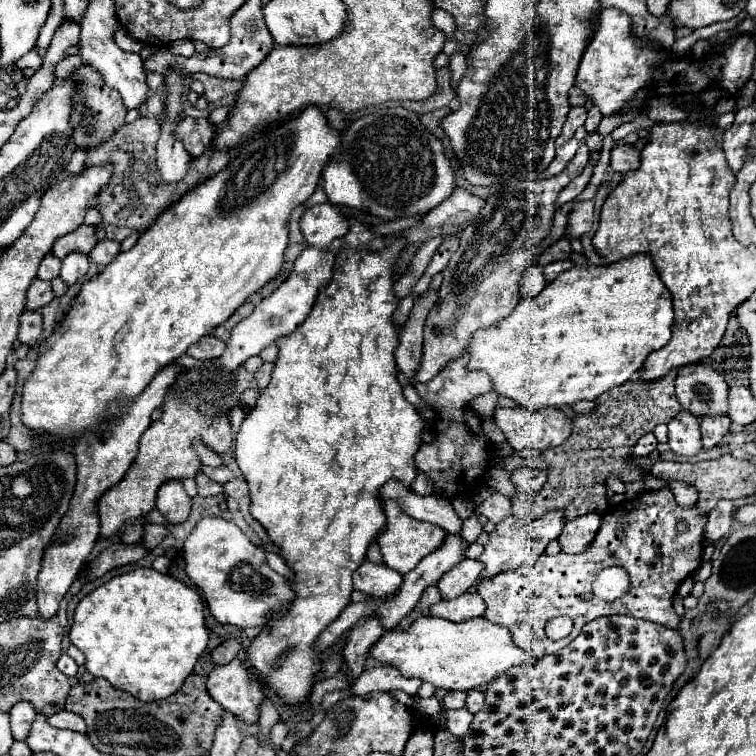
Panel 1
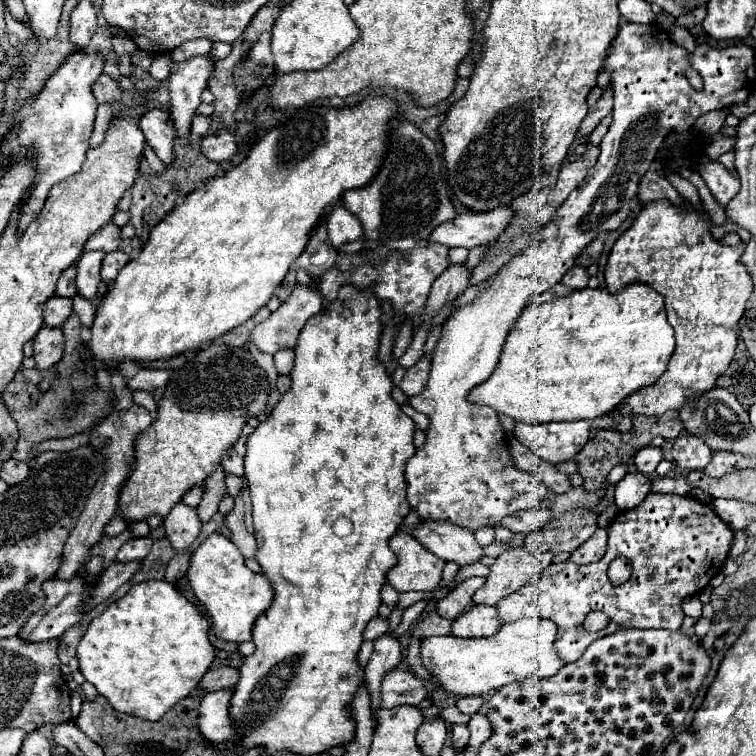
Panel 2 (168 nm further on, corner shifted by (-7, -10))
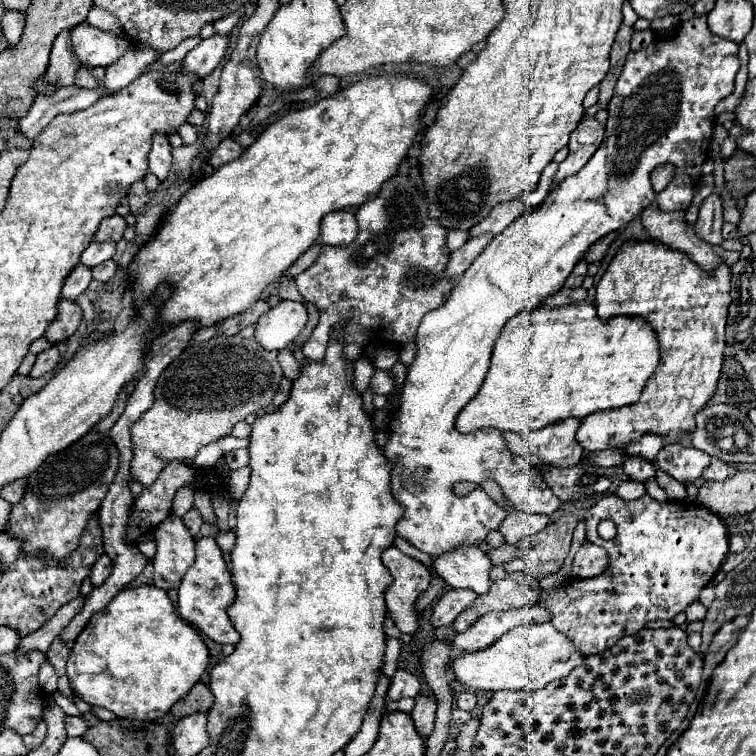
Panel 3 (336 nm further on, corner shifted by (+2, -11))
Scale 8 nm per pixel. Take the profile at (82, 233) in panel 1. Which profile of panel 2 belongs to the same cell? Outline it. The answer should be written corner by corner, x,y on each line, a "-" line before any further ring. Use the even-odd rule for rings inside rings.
108,223
104,225
98,233
94,233
88,243
86,243
86,249
84,251
104,251
104,253
110,253
110,251
116,251
118,245
122,241
122,235
120,235
120,227
116,223

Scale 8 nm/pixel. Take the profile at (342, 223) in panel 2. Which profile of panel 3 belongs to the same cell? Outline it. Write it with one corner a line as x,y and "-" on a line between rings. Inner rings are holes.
337,210
327,214
321,222
321,236
319,236
321,244
347,246
355,240
355,236
357,236
357,222
353,212

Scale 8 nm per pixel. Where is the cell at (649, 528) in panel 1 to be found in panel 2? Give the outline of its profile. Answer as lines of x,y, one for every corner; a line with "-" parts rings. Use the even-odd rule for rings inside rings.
648,493
648,497
638,507
620,511
618,517
608,525
608,551
598,563
592,563
592,565
576,565
572,561
552,563
548,569
542,571
542,575
534,577
534,583
524,585
524,593
516,591
516,593
508,595
506,599
502,599
498,605
498,613
500,613
500,619
506,623
518,621
518,619
530,617
530,615
552,619
558,625
556,651
566,663
580,659
592,641
596,641
604,635
616,633
620,629
636,627
636,629
678,631
682,625
682,619
684,619
684,611
680,607
682,601
686,597
698,595
712,581
712,577
720,573
720,569
728,557
732,539
734,539
732,527
728,523
724,523
710,505
706,505
698,499
692,499
690,495
680,497
680,495
-
616,557
626,557
632,563
632,577
624,585
618,585
618,587
610,585
608,575
606,575
610,561
-
596,609
608,613
612,617
612,621
604,631
588,633
582,629
582,623
584,623
584,617

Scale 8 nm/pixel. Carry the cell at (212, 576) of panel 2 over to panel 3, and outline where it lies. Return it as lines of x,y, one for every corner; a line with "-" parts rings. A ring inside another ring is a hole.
211,536
199,538
195,552
197,552
197,558
195,558
193,566
185,572
185,576
179,584
179,600
177,600
179,614
183,620
191,622
197,630
201,630
213,642
237,644
239,634
227,616
227,608
235,602
235,584
233,584
231,572
225,564
223,552
221,552
219,544
215,542
215,538
211,538

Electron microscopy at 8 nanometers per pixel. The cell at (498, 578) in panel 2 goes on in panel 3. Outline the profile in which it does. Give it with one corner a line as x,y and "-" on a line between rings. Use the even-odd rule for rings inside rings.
513,572
513,574
507,574
507,578
493,580
489,590
477,596
477,600
455,618
453,622
455,632
467,630
469,624
473,624
479,616
487,612
511,610
519,606
533,606
537,602
537,588
525,580
527,580
525,572

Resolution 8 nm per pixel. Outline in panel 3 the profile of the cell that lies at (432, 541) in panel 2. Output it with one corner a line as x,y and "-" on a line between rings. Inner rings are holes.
459,544
457,548
435,556
433,568
449,588
471,588
477,594
483,594
491,584
491,560
473,544

